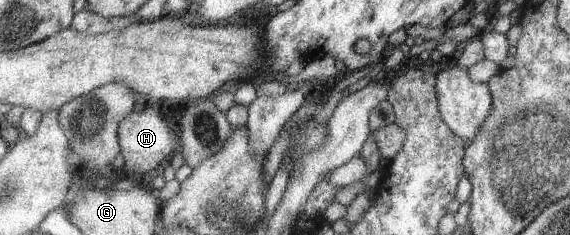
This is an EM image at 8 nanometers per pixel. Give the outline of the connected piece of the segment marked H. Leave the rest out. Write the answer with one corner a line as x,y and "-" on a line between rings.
146,102
145,110
133,112
122,120
118,130
123,156
129,160
129,168
143,168
145,174
157,167
164,167
171,159
169,154
180,145
177,143
176,133
169,128
161,112
155,108
147,108
147,106
149,104

